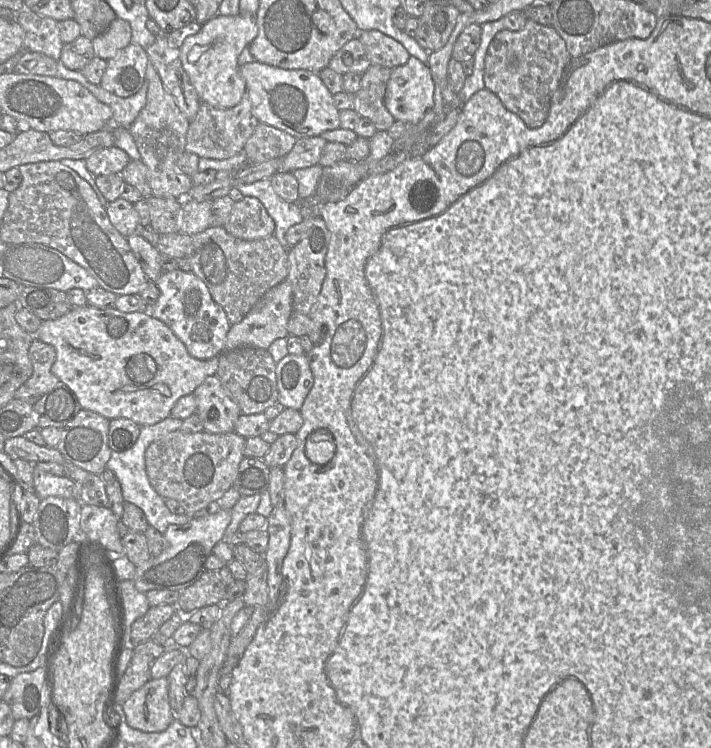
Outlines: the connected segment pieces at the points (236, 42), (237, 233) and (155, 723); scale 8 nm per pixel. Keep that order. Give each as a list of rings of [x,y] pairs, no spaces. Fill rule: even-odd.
[[[217,14],[202,25],[199,33],[184,40],[180,48],[180,60],[201,102],[218,109],[226,109],[241,101],[247,91],[247,85],[239,70],[238,57],[244,48],[249,47],[257,34],[255,16]]]
[[[248,196],[235,202],[223,227],[233,237],[246,241],[267,238],[275,232],[275,222],[264,205]]]
[[[167,677],[150,679],[122,707],[127,725],[142,732],[162,732],[175,719],[169,704]]]

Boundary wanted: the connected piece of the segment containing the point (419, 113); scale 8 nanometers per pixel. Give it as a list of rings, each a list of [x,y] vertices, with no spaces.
[[[410,56],[404,65],[392,69],[386,87],[384,103],[395,120],[416,124],[433,107],[434,91],[435,82],[428,65]]]

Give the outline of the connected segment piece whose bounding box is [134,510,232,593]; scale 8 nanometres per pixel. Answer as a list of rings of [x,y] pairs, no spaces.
[[[220,510],[208,515],[193,515],[185,524],[169,525],[164,533],[166,547],[162,553],[136,567],[136,589],[142,593],[151,590],[182,592],[194,584],[207,570],[206,560],[214,546],[225,540],[225,531],[232,517],[231,512],[232,510]]]

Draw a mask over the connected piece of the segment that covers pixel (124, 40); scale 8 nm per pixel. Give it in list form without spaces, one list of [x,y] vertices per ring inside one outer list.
[[[116,18],[103,33],[92,40],[95,56],[108,61],[131,43],[131,36],[129,22]]]

